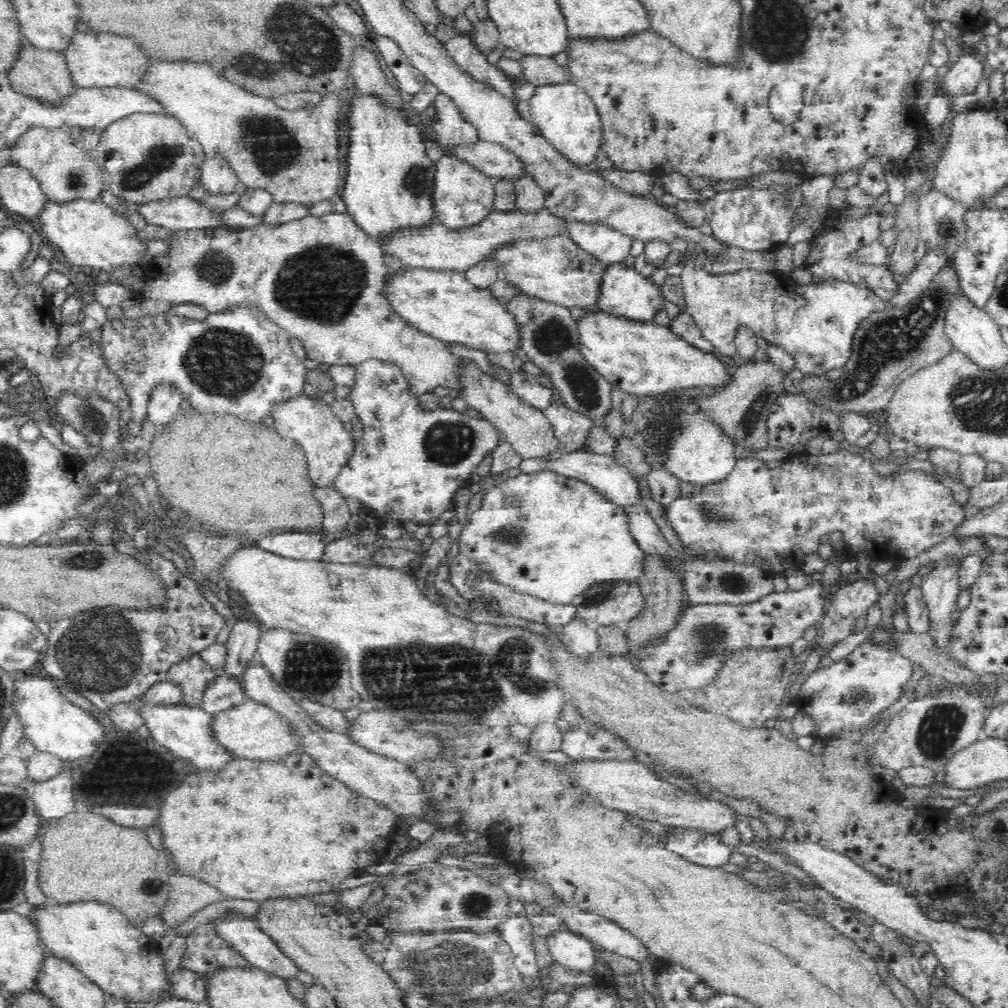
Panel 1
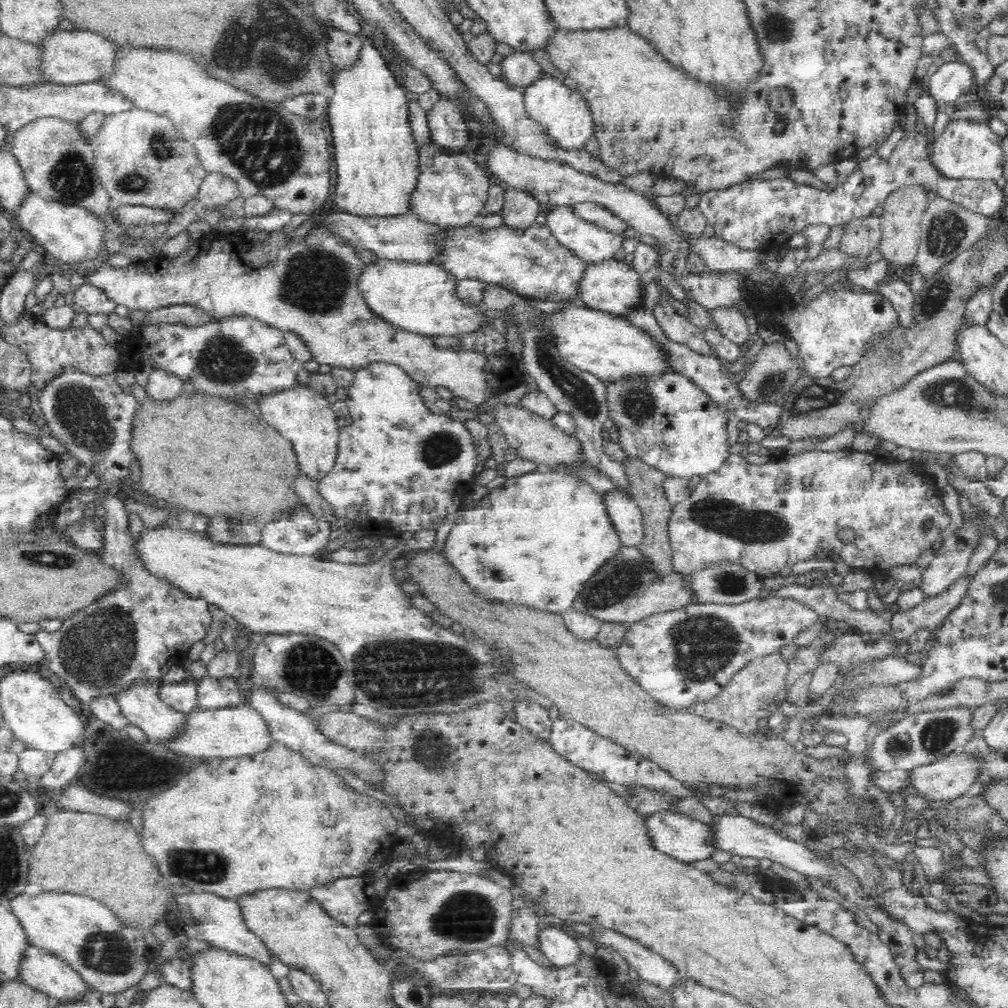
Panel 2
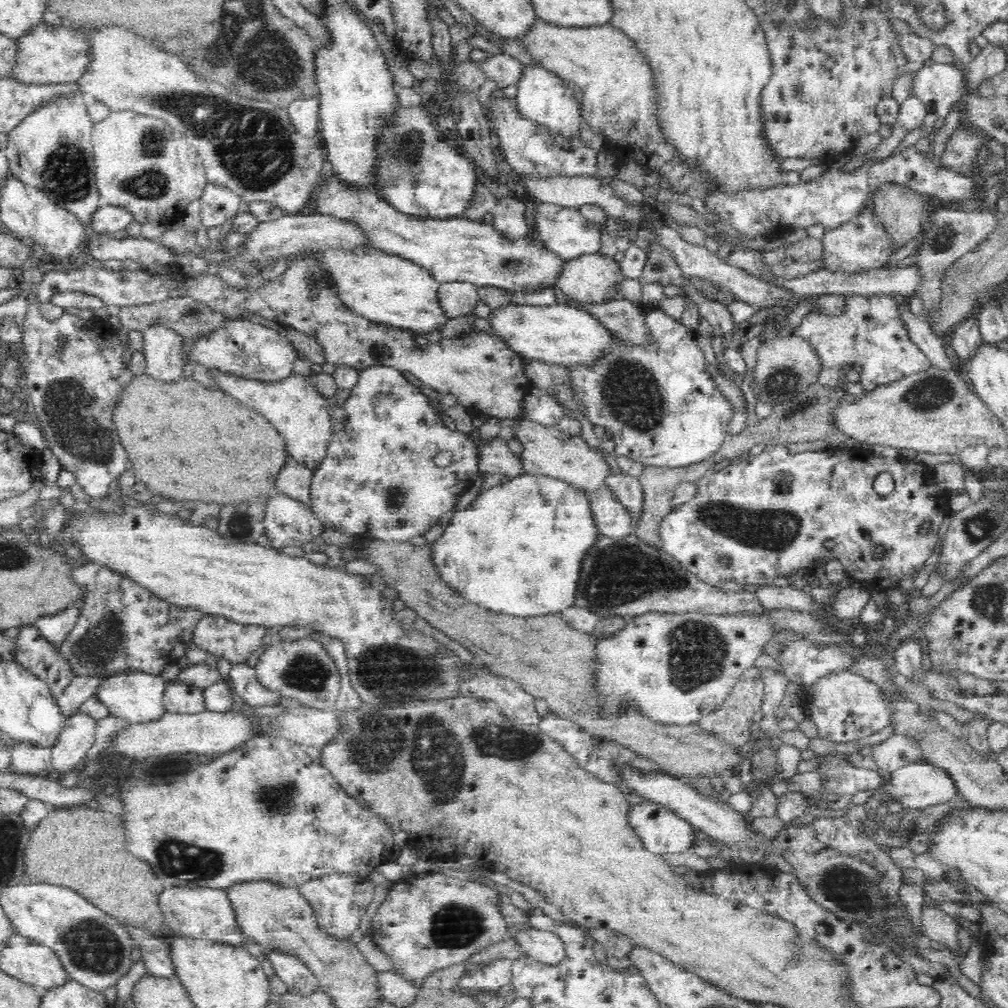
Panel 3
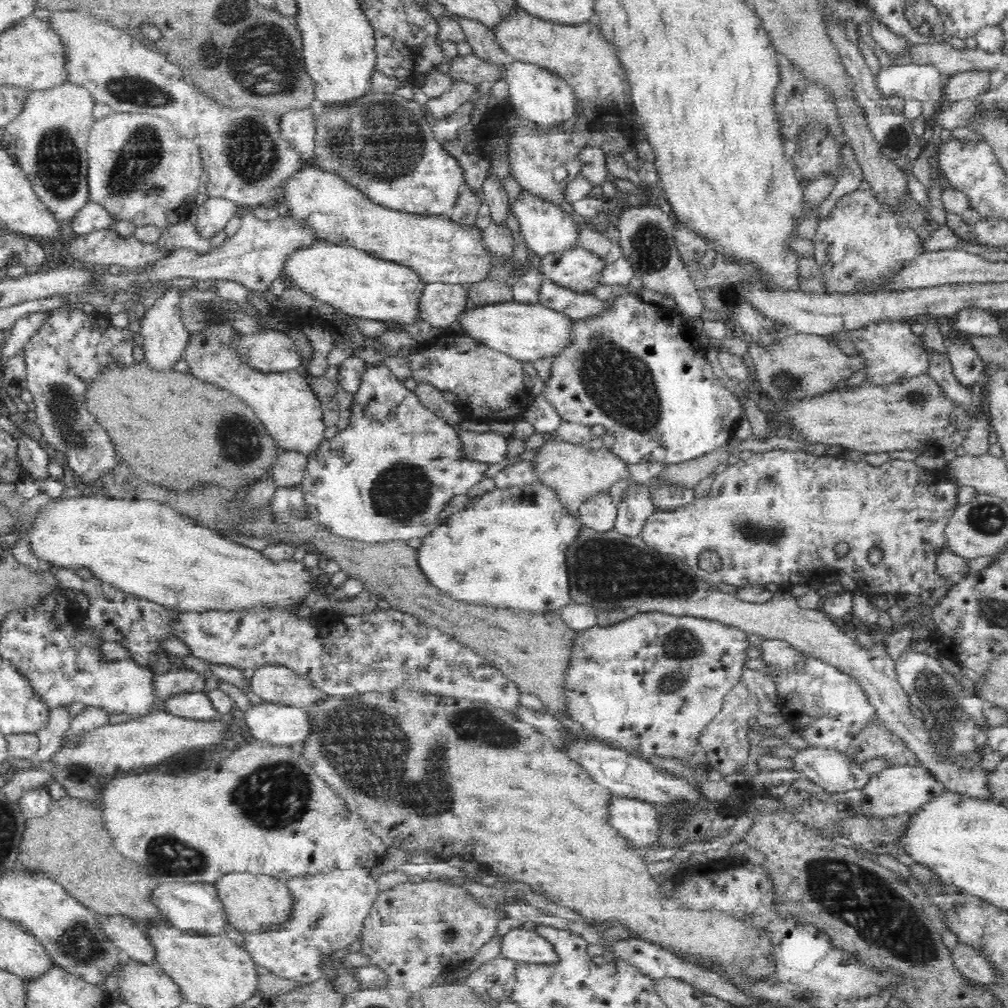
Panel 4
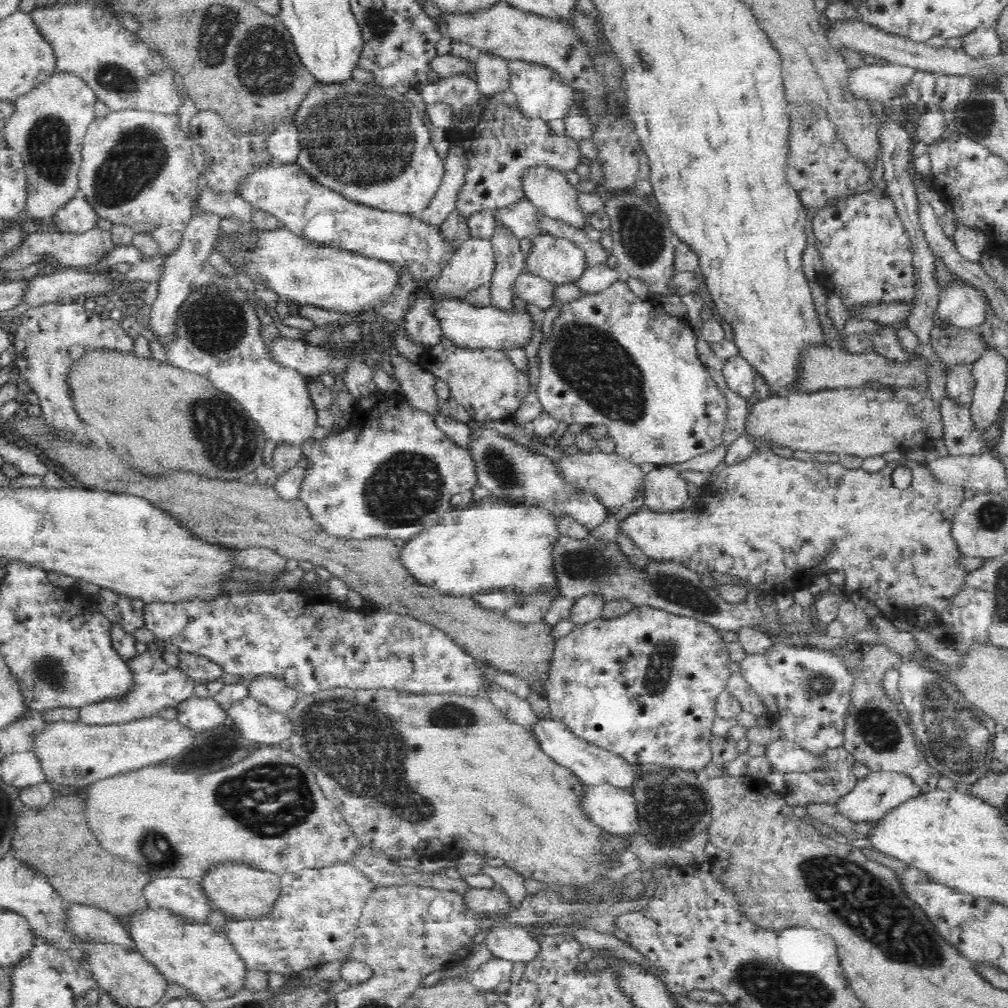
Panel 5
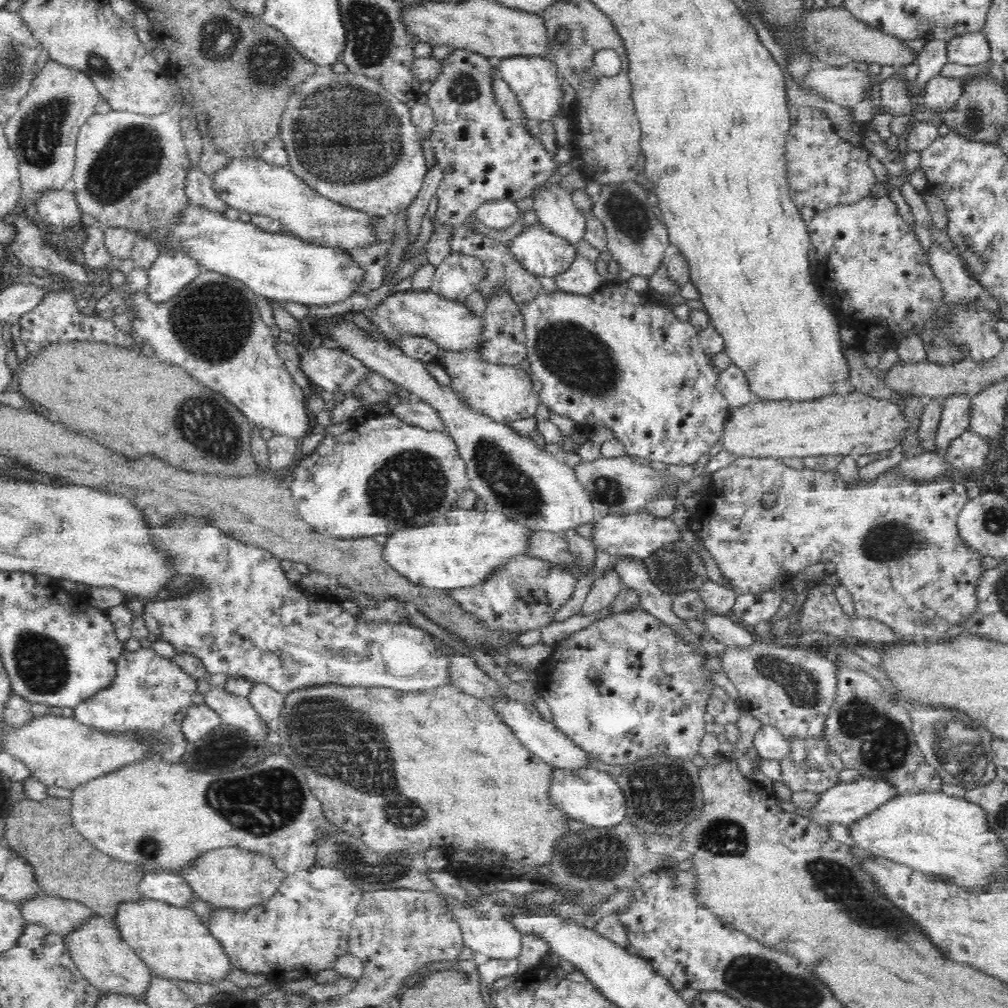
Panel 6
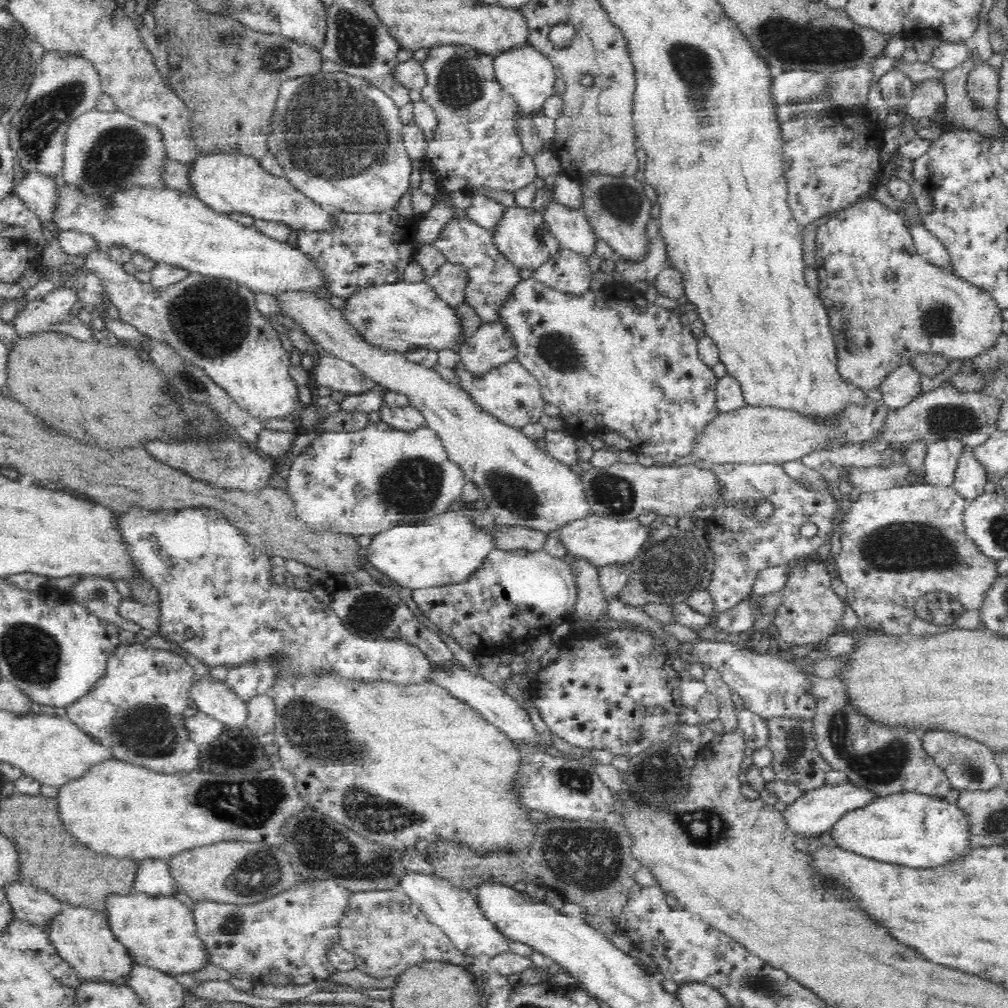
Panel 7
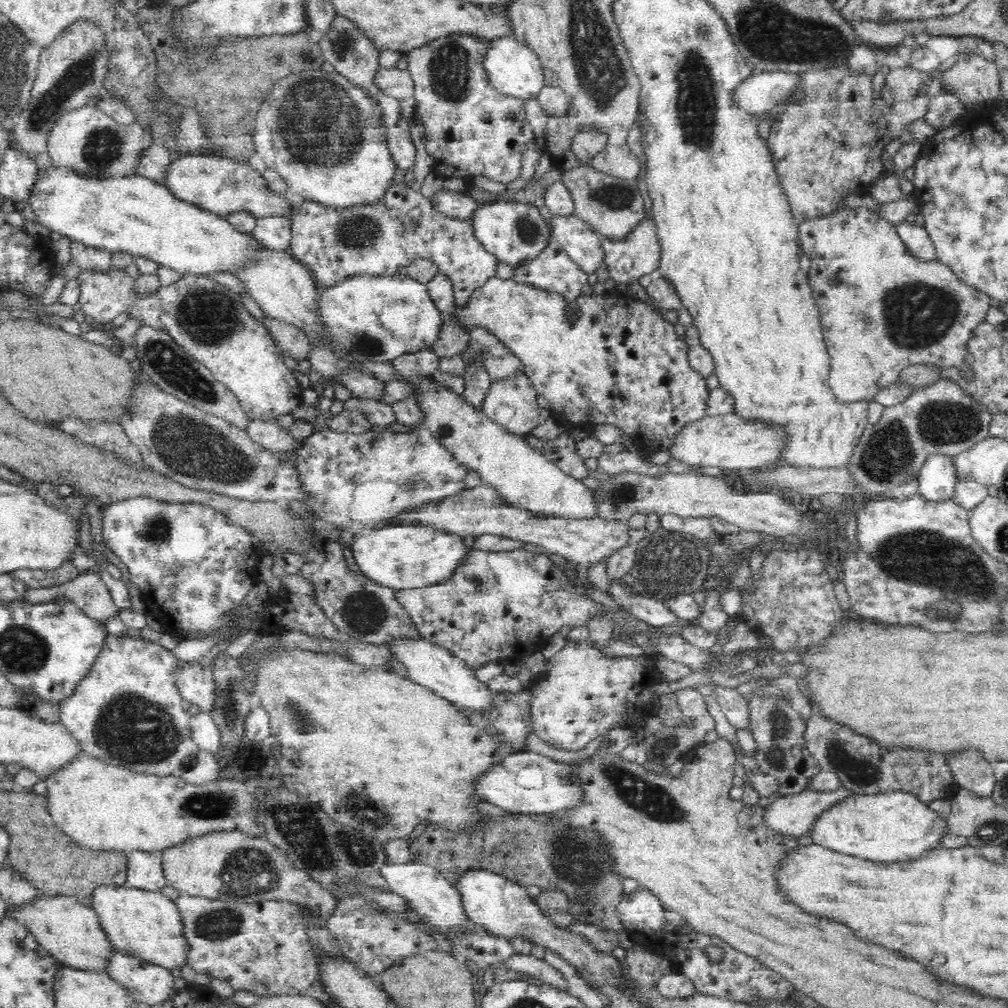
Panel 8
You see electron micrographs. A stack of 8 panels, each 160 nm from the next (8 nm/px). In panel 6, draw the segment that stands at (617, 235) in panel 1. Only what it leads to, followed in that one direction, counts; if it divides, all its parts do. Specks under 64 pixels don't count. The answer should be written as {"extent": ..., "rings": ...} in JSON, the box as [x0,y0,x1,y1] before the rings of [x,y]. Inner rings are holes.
{"extent":[476,200,520,230],"rings":[[[510,200],[486,202],[476,210],[476,217],[486,226],[495,230],[504,230],[520,220],[520,209]]]}

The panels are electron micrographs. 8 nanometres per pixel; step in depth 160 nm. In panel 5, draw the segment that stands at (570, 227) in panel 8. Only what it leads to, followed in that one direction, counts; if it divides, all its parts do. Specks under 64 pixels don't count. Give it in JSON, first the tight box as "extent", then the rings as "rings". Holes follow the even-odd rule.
{"extent":[523,163,586,227],"rings":[[[538,163],[529,166],[523,177],[523,193],[540,207],[544,216],[578,227],[586,224],[586,215],[579,210],[577,203],[579,192],[571,186],[563,170],[548,163]]]}

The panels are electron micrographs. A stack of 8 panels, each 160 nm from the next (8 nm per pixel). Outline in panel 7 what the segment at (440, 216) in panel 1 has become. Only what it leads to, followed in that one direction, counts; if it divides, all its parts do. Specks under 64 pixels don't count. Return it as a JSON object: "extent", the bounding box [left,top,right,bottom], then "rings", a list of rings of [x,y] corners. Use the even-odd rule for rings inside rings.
{"extent":[268,71,414,213],"rings":[[[318,71],[315,75],[300,76],[283,82],[280,86],[276,110],[272,114],[272,134],[268,136],[268,150],[278,155],[278,161],[282,165],[285,176],[292,182],[292,185],[308,195],[316,203],[332,211],[344,211],[347,213],[378,213],[394,210],[400,204],[400,198],[408,192],[412,172],[414,172],[414,161],[404,145],[404,124],[400,120],[400,112],[394,99],[390,98],[382,89],[372,85],[368,79],[352,76],[344,71],[328,73]]]}

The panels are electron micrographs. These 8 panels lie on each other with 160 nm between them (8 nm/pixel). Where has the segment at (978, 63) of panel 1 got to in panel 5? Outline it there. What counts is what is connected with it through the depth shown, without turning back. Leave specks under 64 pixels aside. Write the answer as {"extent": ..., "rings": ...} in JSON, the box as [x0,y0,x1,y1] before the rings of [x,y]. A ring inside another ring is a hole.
{"extent":[850,62,924,104],"rings":[[[874,62],[850,70],[850,89],[863,102],[868,99],[887,104],[906,92],[908,84],[920,82],[924,71],[908,65]]]}

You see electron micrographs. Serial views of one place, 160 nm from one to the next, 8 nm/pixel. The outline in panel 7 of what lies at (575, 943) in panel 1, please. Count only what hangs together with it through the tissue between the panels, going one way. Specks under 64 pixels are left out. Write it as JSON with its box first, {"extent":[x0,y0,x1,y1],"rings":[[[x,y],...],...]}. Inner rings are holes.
{"extent":[400,871,511,958],"rings":[[[411,871],[407,872],[406,877],[403,876],[400,890],[420,905],[420,909],[428,915],[428,919],[440,926],[464,955],[494,958],[504,952],[510,952],[511,939],[484,915],[473,892],[454,887],[448,880],[439,878],[438,875],[428,877]]]}

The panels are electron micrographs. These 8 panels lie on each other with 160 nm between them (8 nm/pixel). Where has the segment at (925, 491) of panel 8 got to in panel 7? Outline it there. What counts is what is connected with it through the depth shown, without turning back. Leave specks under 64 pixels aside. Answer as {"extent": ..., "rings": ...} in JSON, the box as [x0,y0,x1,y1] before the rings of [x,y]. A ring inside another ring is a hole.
{"extent":[920,438,964,486],"rings":[[[949,438],[929,443],[920,480],[938,486],[952,485],[964,448],[960,440]]]}

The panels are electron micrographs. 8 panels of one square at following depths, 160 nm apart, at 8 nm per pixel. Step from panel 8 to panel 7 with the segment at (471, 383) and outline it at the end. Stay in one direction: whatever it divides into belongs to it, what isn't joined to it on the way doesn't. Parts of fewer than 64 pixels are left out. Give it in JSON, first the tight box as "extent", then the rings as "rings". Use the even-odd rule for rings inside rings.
{"extent":[459,316,518,375],"rings":[[[498,316],[493,321],[482,323],[470,338],[465,339],[459,353],[460,360],[466,365],[466,369],[474,375],[481,375],[491,368],[499,367],[502,363],[516,359],[516,354],[518,354],[516,336],[512,333],[512,329]]]}

